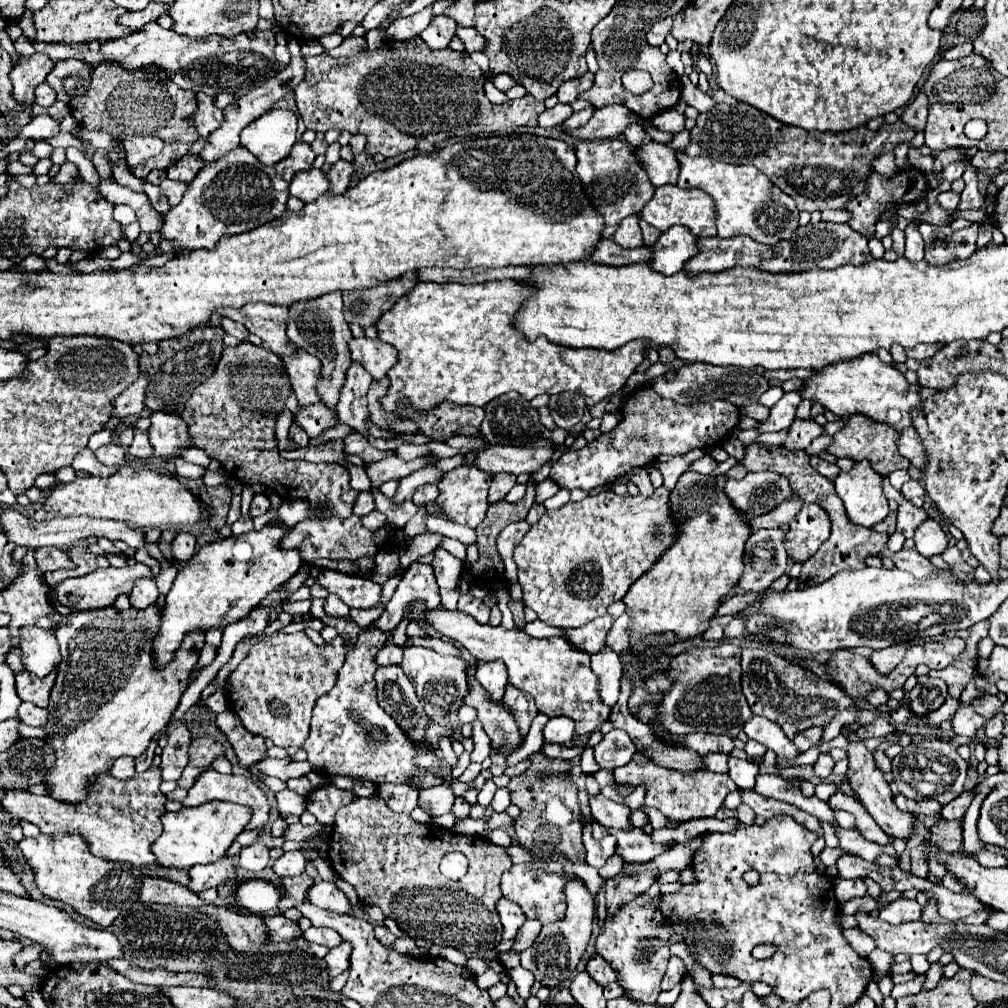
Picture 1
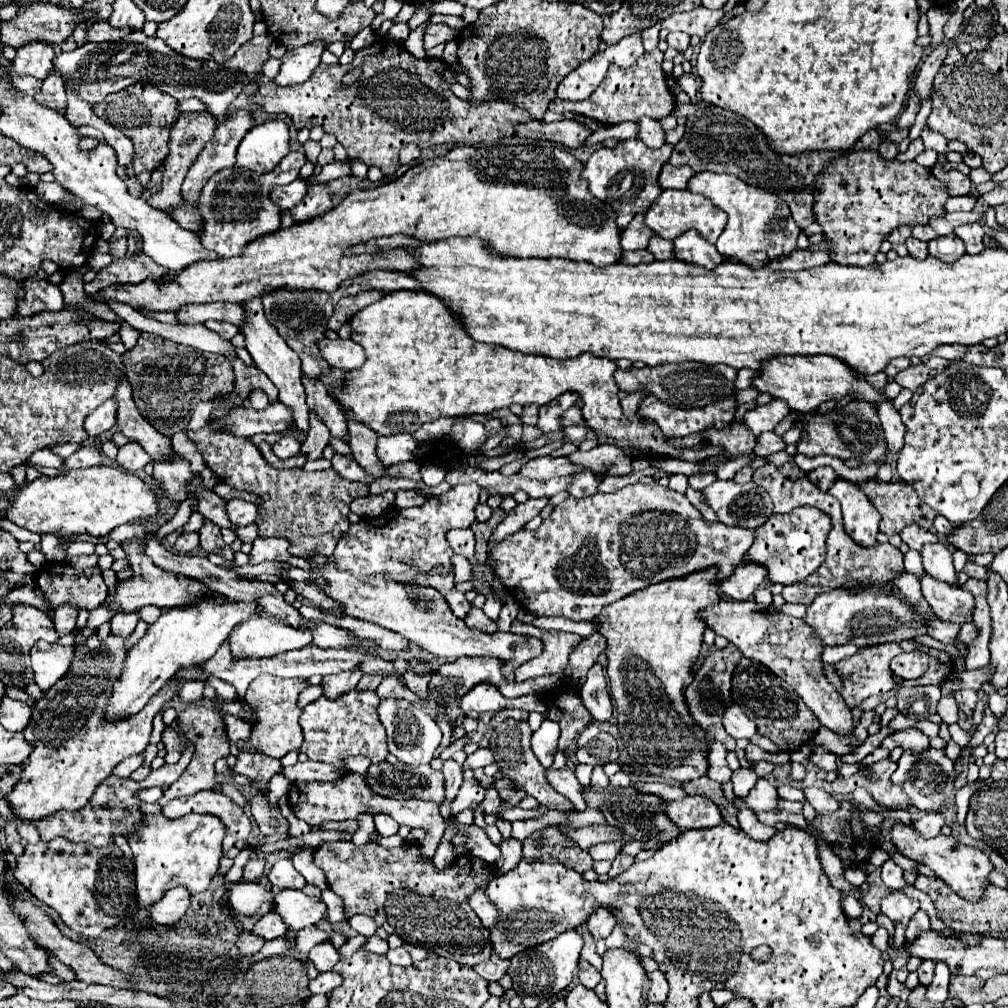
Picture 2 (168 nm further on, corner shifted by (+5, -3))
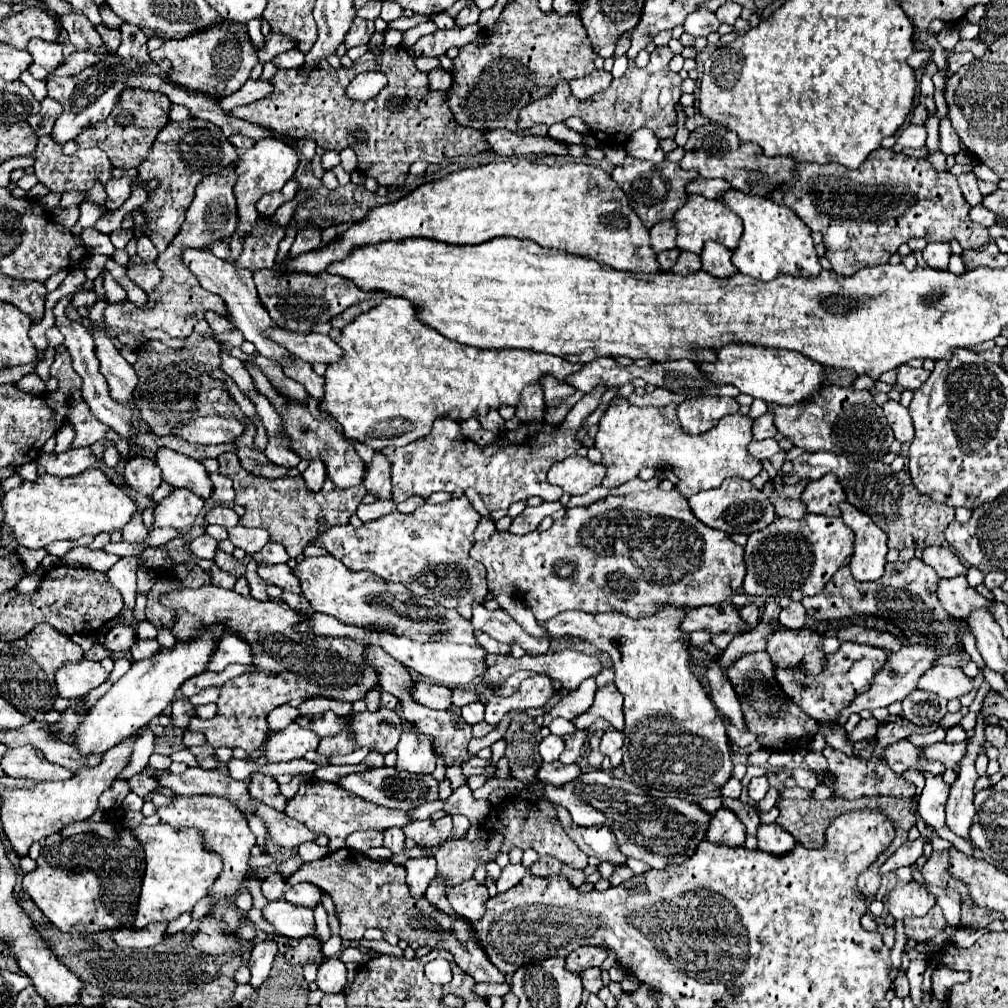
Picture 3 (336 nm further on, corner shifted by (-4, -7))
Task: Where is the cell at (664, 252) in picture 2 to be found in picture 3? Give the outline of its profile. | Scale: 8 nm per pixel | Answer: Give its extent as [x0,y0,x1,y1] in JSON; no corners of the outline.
[672,250,700,274]

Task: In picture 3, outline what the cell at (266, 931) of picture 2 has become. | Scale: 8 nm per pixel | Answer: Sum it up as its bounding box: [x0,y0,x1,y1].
[250,940,278,988]

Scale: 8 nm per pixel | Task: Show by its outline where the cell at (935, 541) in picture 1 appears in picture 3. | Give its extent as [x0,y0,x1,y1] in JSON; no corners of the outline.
[938,574,990,618]

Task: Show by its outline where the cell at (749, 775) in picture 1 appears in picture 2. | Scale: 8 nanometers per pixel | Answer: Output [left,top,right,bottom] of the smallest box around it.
[731,768,759,798]

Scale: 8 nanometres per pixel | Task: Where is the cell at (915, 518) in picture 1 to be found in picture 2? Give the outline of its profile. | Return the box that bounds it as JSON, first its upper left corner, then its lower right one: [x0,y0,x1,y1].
[901,526,939,552]

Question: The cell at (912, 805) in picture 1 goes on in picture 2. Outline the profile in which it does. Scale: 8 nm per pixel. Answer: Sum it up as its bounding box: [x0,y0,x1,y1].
[831,760,907,808]

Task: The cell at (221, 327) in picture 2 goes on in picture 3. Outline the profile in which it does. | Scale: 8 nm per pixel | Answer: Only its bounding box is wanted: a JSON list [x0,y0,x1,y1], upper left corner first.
[206,312,234,336]

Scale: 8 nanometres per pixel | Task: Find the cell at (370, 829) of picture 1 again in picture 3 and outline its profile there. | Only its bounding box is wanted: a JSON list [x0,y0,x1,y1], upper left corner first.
[286,848,504,982]

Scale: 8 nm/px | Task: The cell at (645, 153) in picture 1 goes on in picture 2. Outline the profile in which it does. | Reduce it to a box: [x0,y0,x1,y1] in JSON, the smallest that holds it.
[659,164,695,188]

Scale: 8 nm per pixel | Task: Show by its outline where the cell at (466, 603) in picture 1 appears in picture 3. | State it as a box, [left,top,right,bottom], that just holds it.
[478,634,510,654]

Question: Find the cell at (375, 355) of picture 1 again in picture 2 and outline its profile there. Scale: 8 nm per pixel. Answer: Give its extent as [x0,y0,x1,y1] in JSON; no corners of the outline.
[317,338,363,370]

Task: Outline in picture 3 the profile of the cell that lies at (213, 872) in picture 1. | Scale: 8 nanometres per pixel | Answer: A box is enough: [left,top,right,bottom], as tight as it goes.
[114,922,168,948]

